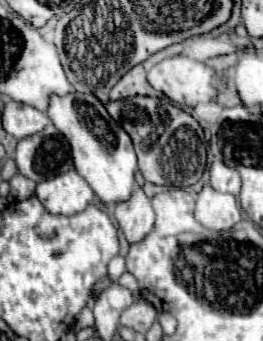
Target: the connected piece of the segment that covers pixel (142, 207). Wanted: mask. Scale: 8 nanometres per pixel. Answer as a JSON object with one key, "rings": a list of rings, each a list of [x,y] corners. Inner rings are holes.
{"rings":[[[140,187],[132,193],[132,199],[116,205],[114,217],[130,245],[140,243],[154,229],[154,209]]]}

